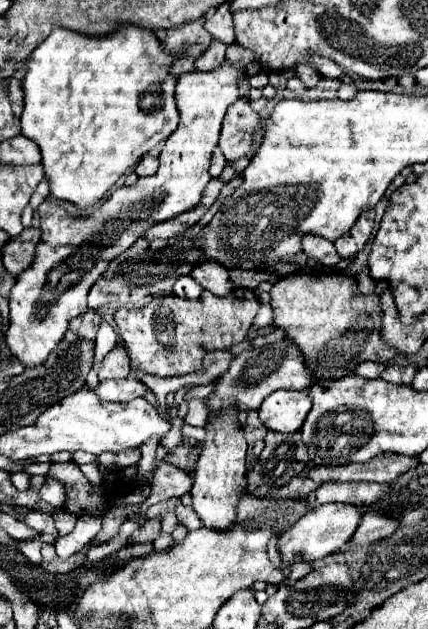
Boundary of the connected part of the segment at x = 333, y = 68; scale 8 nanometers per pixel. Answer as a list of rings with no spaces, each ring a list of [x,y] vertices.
[[[317,54],[311,56],[311,62],[315,64],[315,68],[317,68],[325,78],[341,78],[341,76],[345,74],[333,60],[321,60]]]

